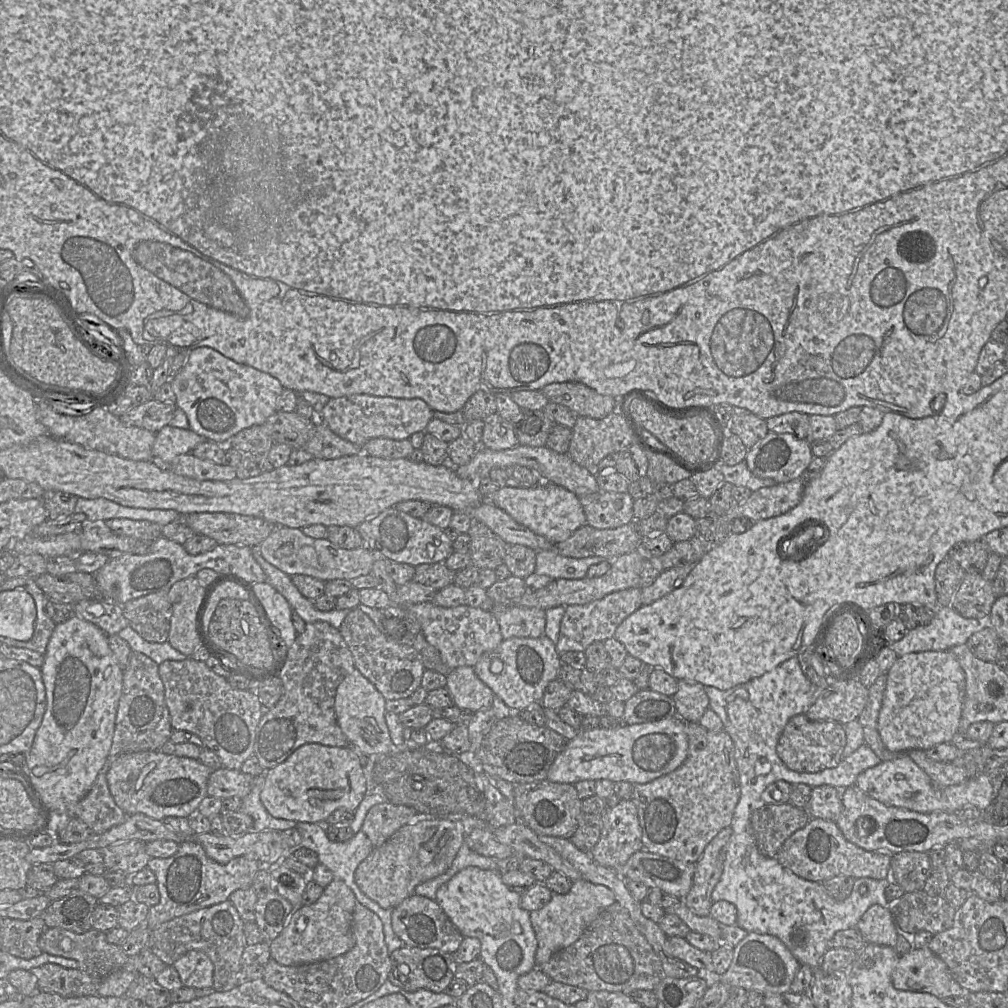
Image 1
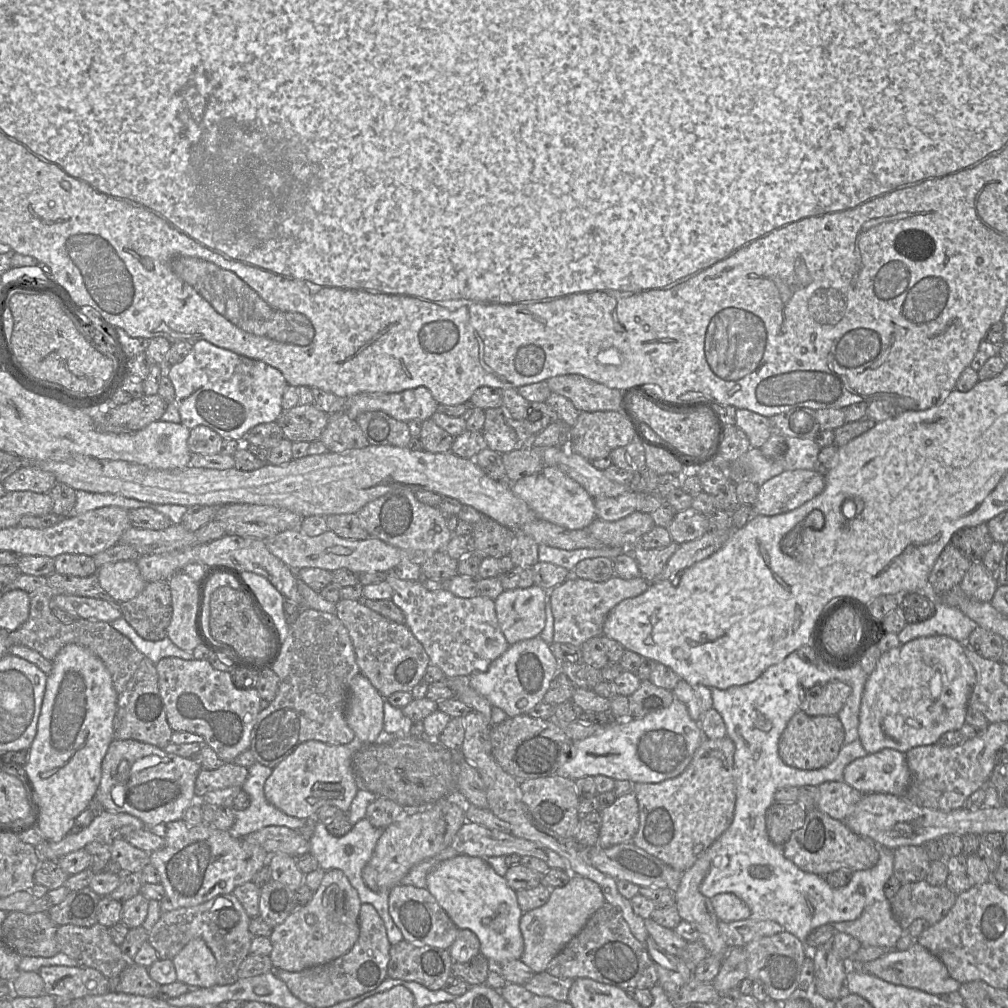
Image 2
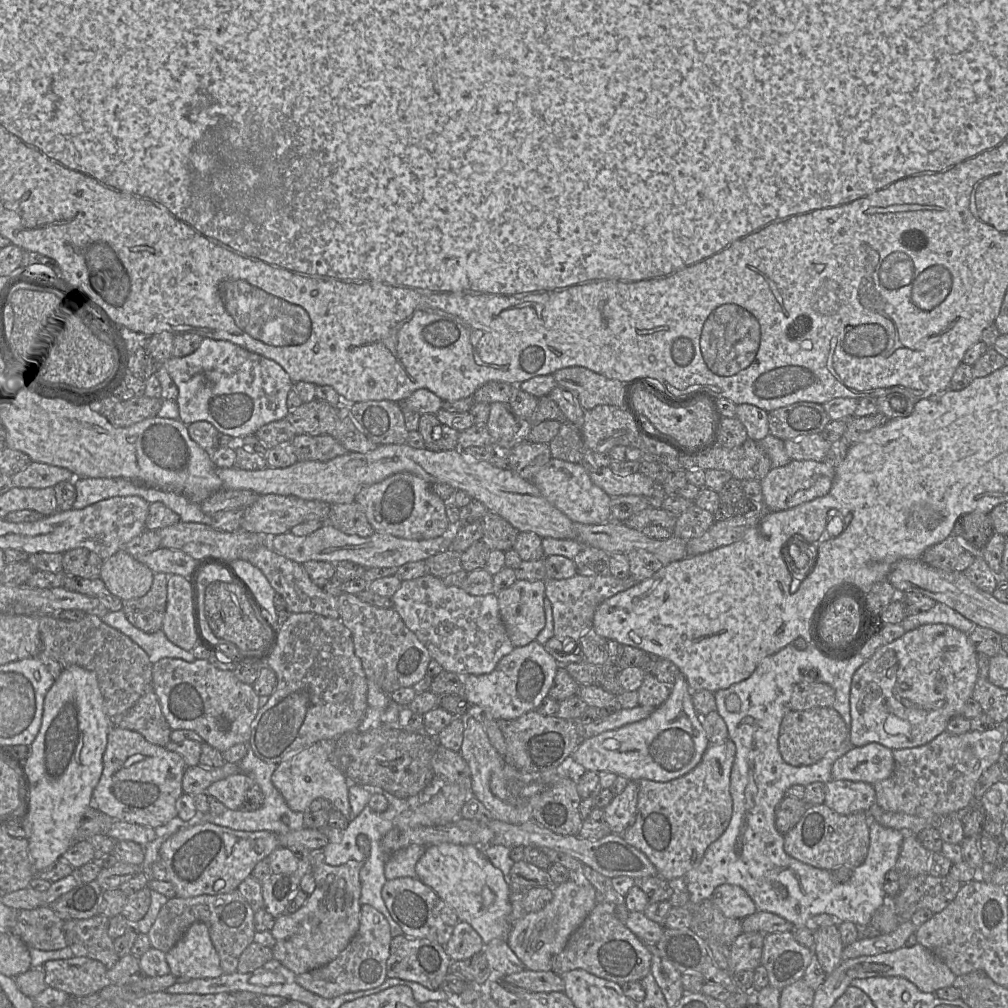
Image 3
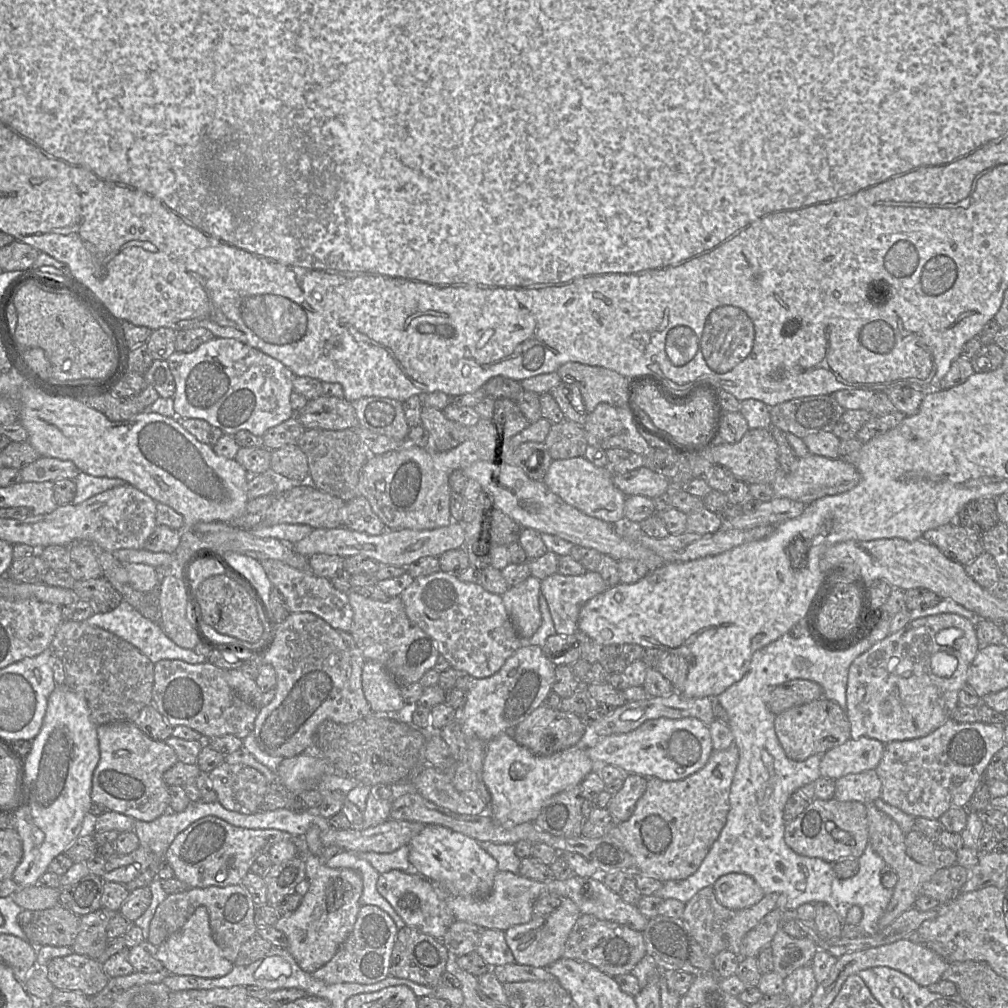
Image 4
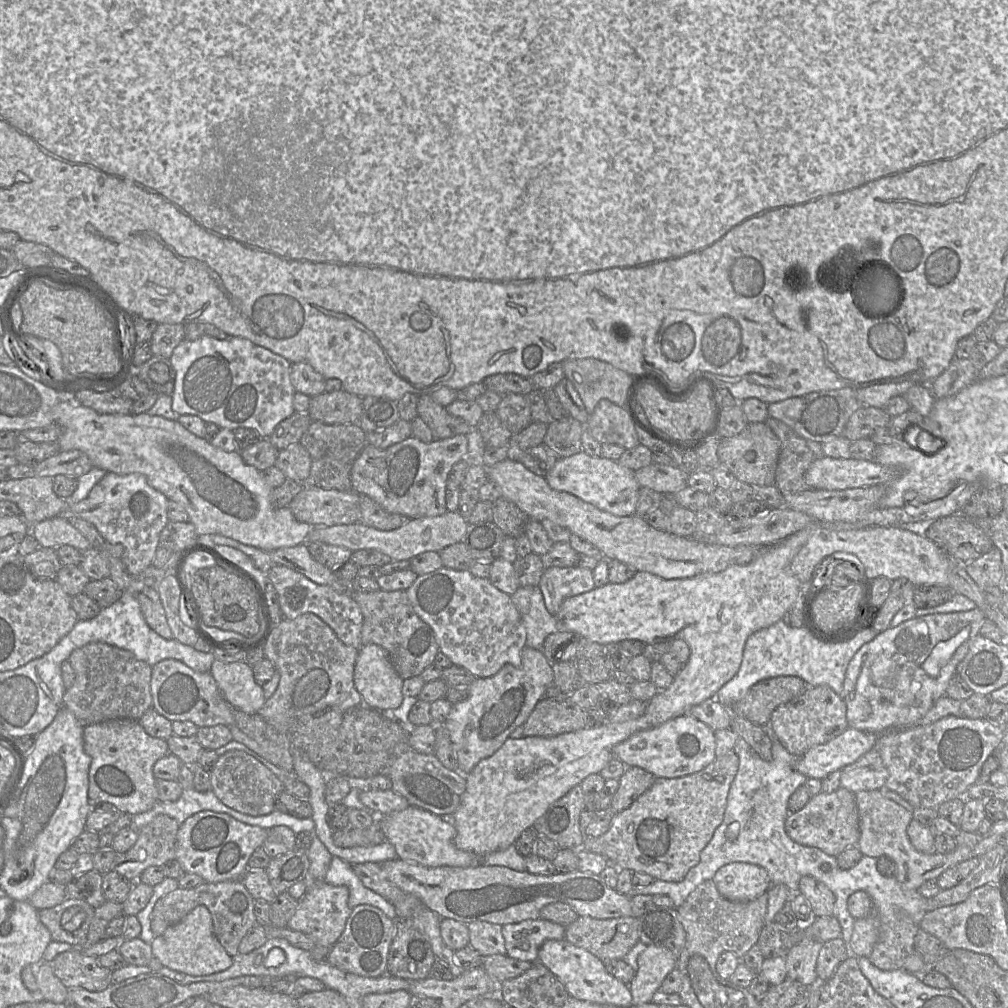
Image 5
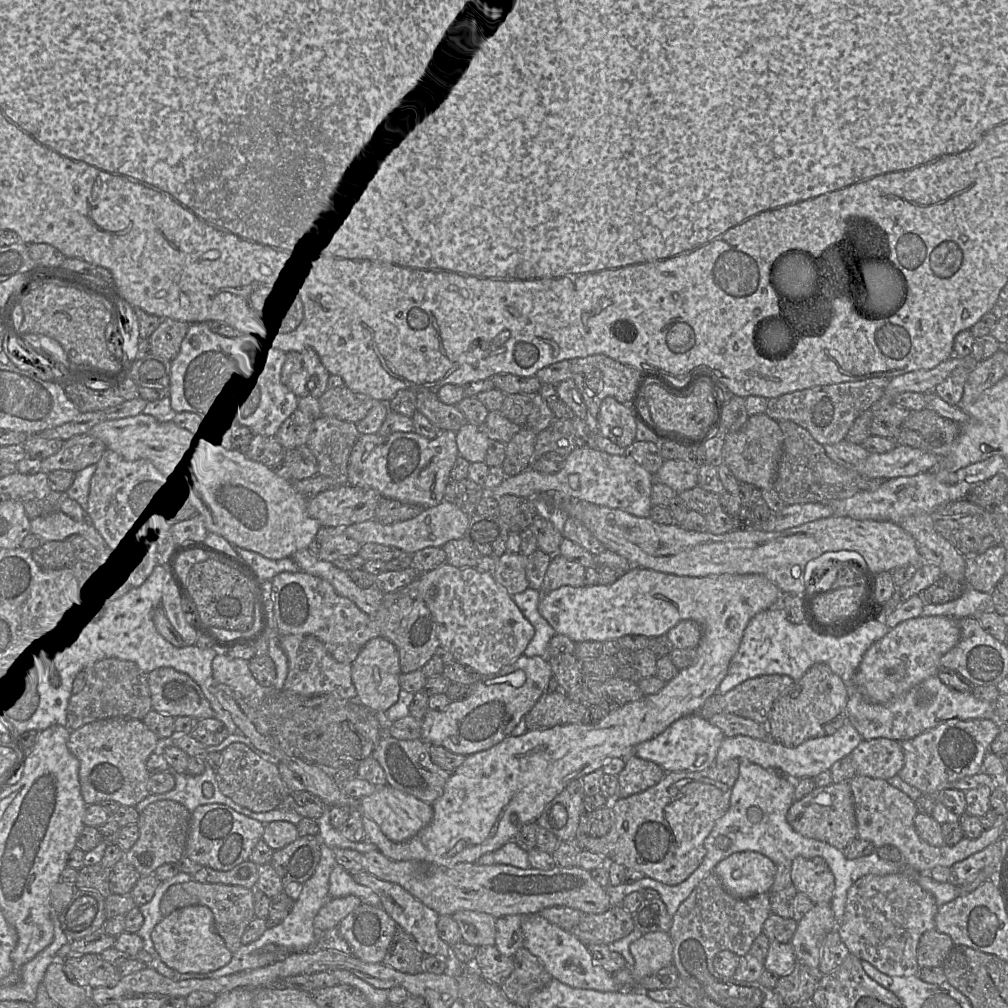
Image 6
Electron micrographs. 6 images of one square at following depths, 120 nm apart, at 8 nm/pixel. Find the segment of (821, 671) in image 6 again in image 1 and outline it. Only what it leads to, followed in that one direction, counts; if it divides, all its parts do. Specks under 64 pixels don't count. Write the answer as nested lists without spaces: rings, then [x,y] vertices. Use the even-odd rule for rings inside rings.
[[[805,714],[796,715],[787,722],[776,746],[783,764],[799,773],[817,773],[836,767],[843,759],[846,745],[844,725],[836,721],[813,721]]]

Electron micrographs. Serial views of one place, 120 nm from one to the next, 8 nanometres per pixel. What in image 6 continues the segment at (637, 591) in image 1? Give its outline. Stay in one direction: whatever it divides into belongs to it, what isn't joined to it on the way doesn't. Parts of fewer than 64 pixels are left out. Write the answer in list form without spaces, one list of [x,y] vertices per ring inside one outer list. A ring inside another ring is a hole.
[[[554,555],[546,571],[540,592],[543,595],[562,586],[585,586],[585,572],[586,568],[581,564],[561,555]]]

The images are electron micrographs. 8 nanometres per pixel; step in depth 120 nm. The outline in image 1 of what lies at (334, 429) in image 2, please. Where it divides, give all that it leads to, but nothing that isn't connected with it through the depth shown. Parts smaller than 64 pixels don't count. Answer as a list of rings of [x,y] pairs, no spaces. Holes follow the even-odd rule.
[[[319,422],[304,449],[319,459],[334,459],[363,452],[363,446],[341,438],[328,426]]]

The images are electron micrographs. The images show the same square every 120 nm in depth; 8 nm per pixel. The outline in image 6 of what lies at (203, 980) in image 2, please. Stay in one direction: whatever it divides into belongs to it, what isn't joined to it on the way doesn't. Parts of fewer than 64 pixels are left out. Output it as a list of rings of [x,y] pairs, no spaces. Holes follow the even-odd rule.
[[[193,905],[175,910],[163,917],[151,933],[158,958],[179,973],[208,973],[227,965],[232,958],[224,940],[215,929],[211,910],[203,905]]]

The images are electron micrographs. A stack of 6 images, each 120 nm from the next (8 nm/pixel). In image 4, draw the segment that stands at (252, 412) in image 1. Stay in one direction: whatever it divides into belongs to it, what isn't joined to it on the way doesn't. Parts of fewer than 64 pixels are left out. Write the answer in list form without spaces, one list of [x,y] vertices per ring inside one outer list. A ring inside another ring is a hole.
[[[214,337],[192,352],[174,351],[167,362],[176,384],[173,400],[178,419],[203,419],[212,427],[217,427],[224,434],[232,436],[238,431],[246,430],[257,437],[262,437],[268,429],[295,414],[290,404],[295,375],[280,361],[239,340]]]

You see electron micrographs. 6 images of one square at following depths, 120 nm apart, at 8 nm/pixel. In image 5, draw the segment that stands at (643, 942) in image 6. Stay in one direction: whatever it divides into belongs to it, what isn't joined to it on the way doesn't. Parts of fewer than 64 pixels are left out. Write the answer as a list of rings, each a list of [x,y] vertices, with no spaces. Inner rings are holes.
[[[648,945],[638,957],[638,970],[629,984],[633,1005],[652,1002],[654,993],[676,966],[677,958],[670,950]]]

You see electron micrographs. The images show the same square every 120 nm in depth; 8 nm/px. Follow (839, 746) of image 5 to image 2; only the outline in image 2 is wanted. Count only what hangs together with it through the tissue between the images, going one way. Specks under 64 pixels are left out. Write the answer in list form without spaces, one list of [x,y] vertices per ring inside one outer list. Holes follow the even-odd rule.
[[[886,748],[858,758],[845,767],[843,781],[862,794],[887,793],[904,797],[910,784],[910,771],[905,753]]]

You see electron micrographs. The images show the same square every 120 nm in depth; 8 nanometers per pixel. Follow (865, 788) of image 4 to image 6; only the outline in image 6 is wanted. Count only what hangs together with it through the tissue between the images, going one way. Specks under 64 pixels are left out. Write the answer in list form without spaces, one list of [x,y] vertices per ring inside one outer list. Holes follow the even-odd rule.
[[[875,738],[862,740],[851,753],[856,775],[888,780],[904,766],[901,742]]]

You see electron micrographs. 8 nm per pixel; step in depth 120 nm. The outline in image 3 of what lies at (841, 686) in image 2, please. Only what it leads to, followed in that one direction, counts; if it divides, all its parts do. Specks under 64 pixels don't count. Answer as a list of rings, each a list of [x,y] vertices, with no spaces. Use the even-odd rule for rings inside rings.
[[[803,682],[795,684],[789,702],[791,711],[807,711],[815,708],[831,708],[835,690],[828,684]]]

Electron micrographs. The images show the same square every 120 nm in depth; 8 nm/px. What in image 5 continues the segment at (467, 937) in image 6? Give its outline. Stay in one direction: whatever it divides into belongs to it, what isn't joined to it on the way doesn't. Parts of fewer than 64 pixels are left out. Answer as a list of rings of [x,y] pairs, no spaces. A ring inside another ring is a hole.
[[[475,921],[467,924],[467,926],[469,929],[469,945],[482,957],[507,954],[501,925]]]

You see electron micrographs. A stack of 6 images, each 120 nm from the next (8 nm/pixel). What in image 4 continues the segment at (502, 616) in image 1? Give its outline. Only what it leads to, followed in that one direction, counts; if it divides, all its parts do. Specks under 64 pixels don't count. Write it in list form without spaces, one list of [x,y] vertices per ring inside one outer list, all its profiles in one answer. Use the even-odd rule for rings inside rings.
[[[529,576],[522,583],[509,587],[502,595],[508,616],[524,642],[535,634],[542,622],[539,607],[540,592],[541,580]]]

